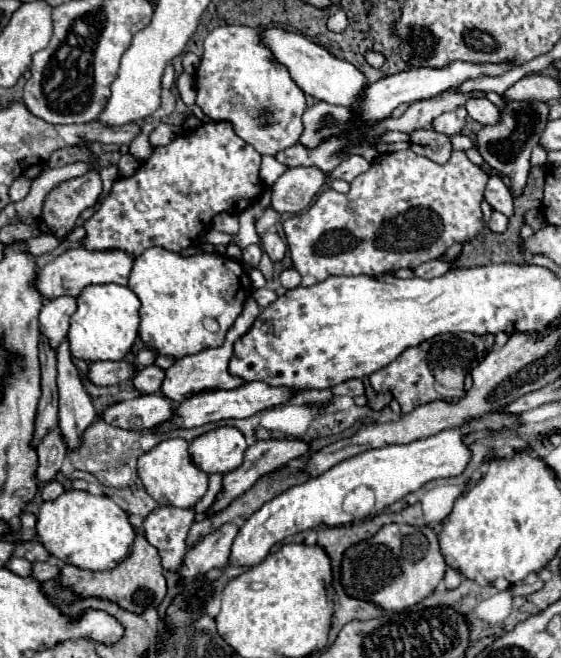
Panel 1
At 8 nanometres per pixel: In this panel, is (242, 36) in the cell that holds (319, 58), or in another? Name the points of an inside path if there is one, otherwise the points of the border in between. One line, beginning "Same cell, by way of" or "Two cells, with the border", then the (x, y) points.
Two cells, with the border (259, 30), (261, 43), (271, 51), (277, 61), (280, 61), (287, 67), (291, 79), (306, 95)

